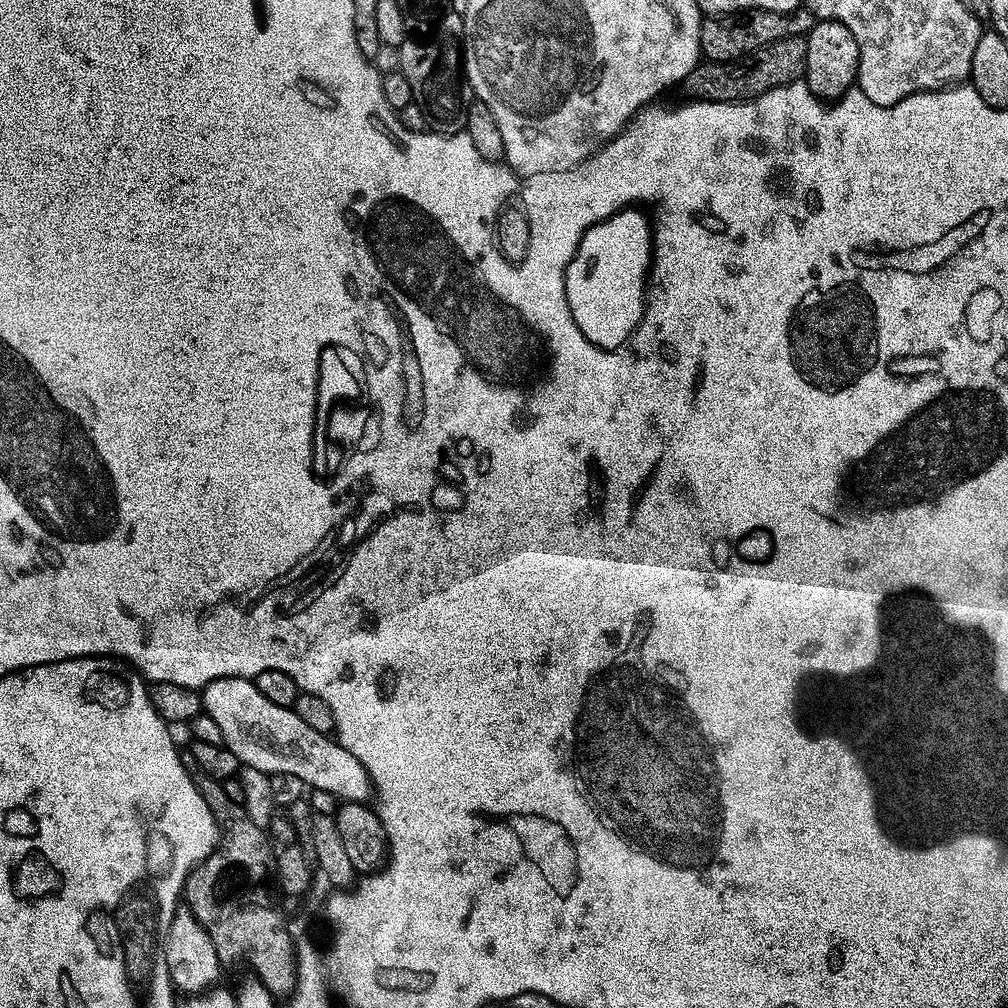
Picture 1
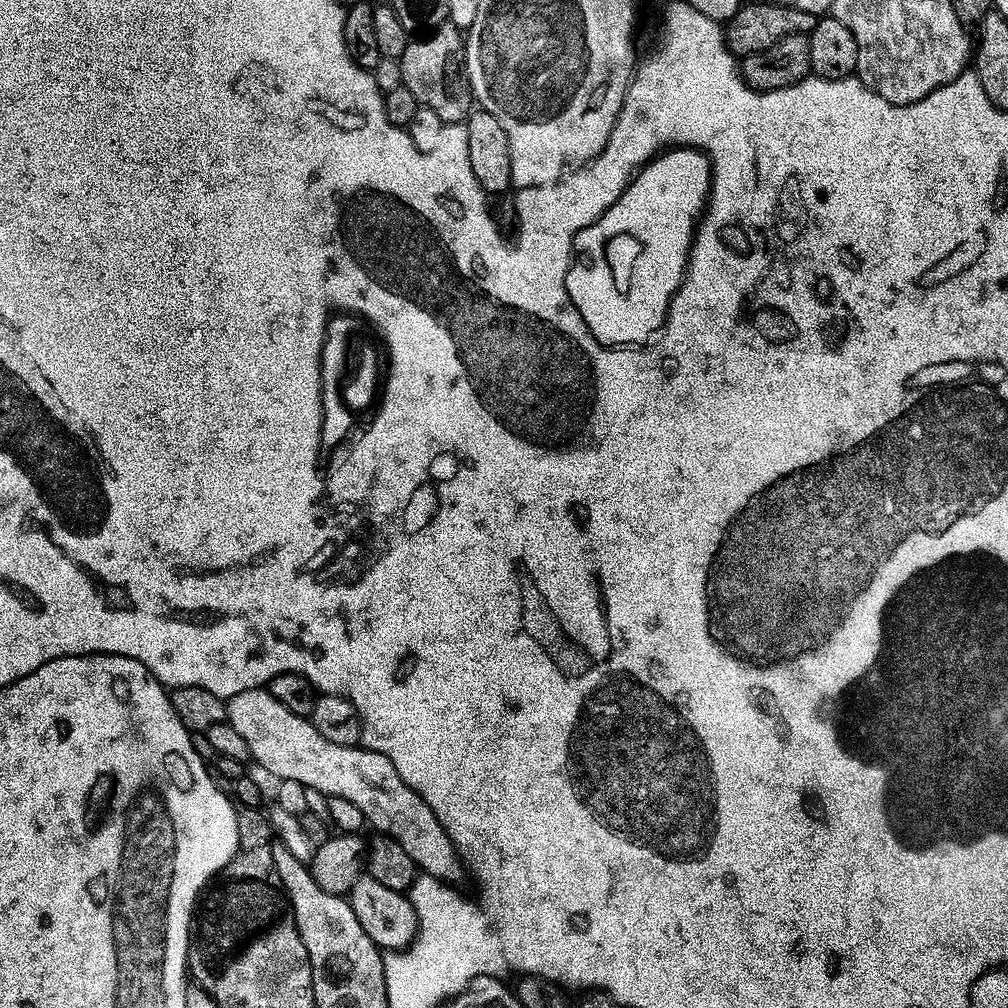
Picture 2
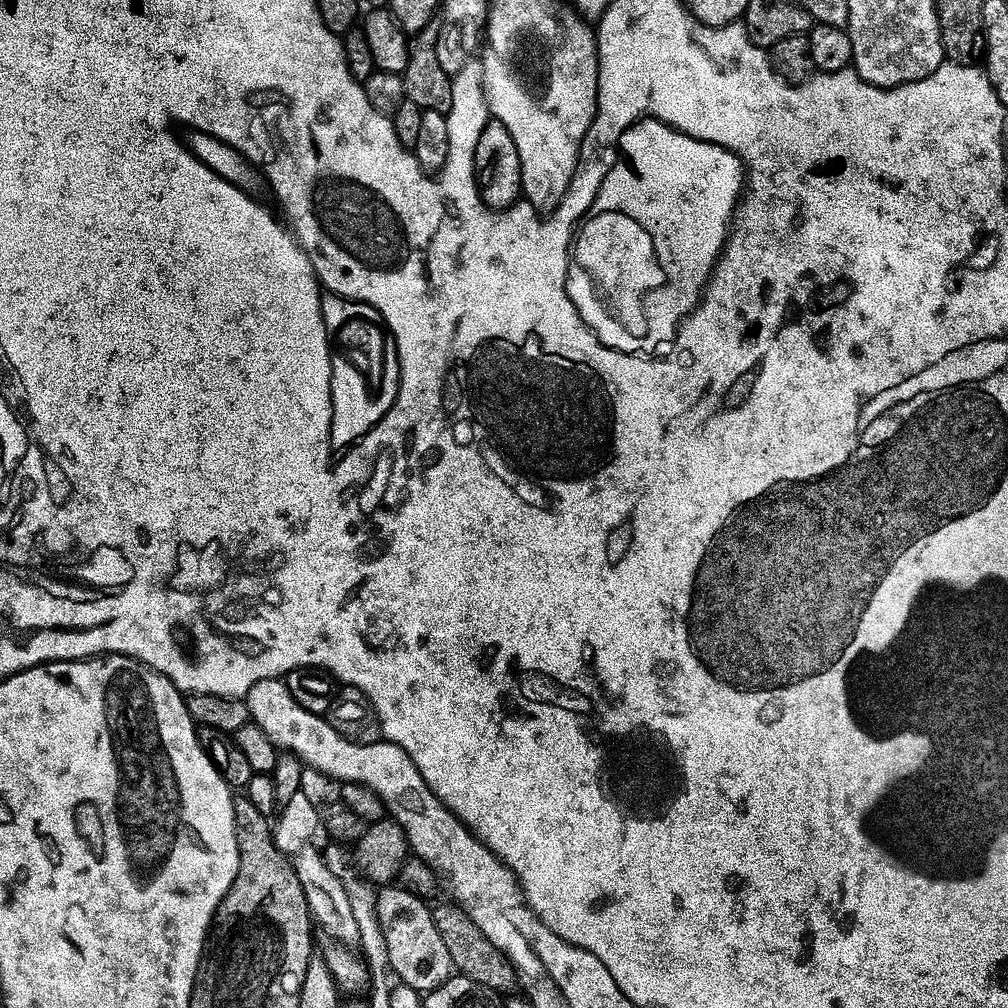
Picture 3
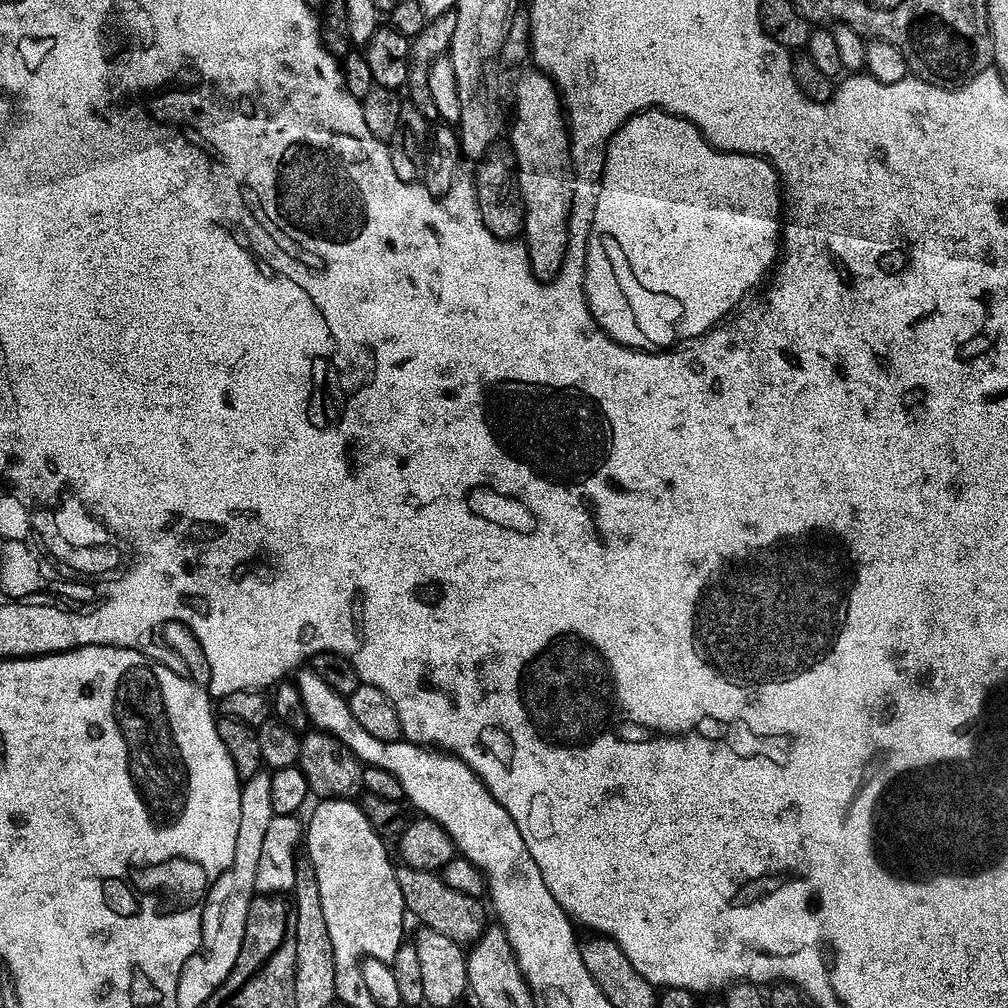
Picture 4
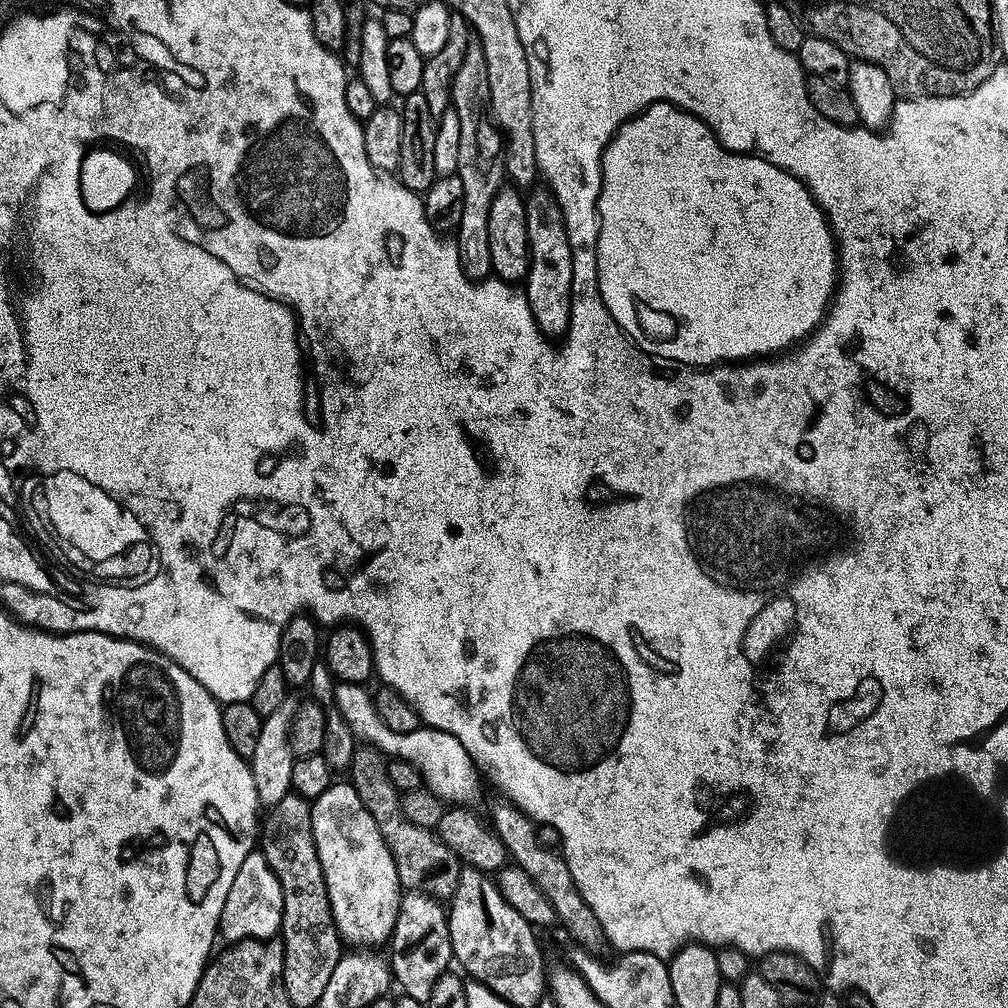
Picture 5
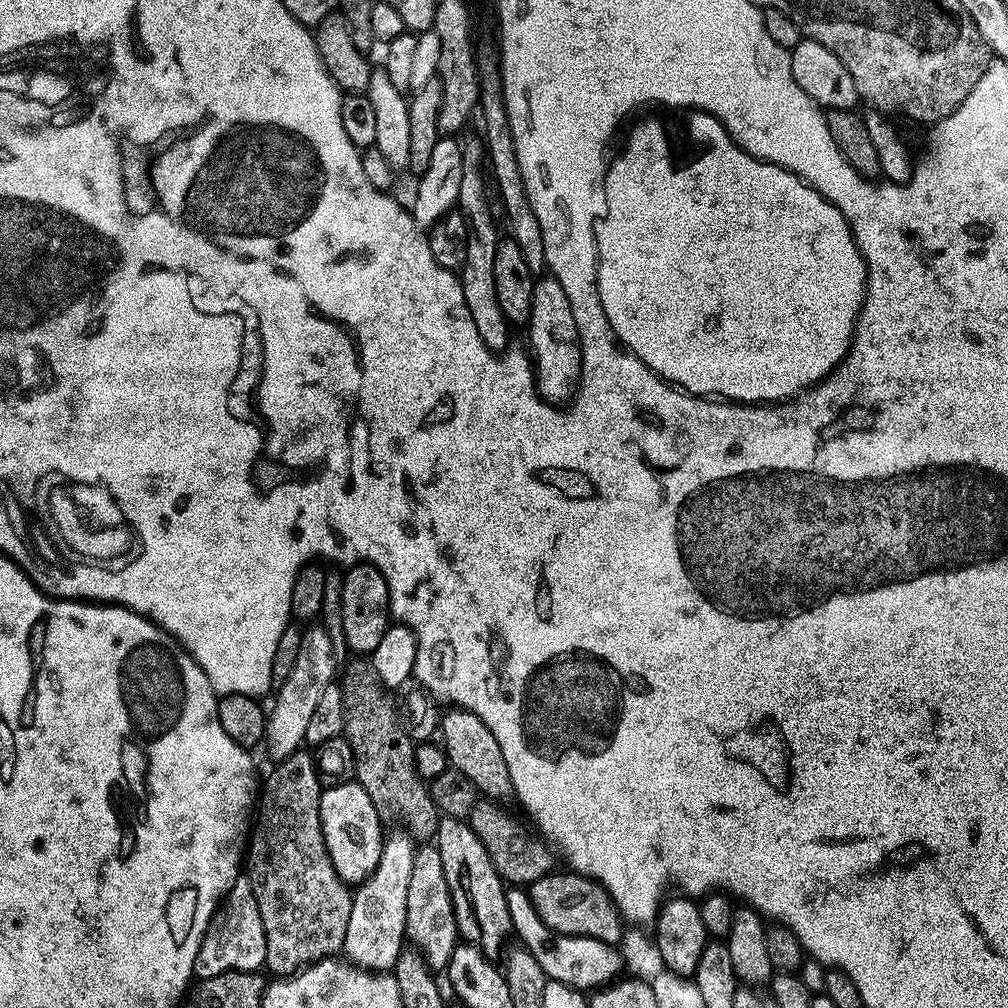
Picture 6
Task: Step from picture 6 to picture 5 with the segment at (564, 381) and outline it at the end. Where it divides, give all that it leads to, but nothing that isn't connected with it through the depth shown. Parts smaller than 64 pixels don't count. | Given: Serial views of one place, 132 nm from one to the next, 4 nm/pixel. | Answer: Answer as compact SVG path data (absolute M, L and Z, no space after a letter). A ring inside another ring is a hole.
M551 195L531 197L528 200L528 225L532 261L526 281L526 295L542 334L549 338L563 338L568 334L572 317L574 282L574 254L571 252L570 238L567 236L563 210Z

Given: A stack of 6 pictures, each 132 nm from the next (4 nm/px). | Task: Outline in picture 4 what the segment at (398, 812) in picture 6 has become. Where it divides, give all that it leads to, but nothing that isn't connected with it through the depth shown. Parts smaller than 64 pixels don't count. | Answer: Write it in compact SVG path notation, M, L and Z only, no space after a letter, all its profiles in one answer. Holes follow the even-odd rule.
M397 867L396 877L402 890L404 907L409 917L417 916L424 923L423 927L430 932L442 934L442 938L450 938L450 942L461 946L471 946L484 935L489 925L489 913L479 899L460 894L448 886L440 874L423 872L413 868Z

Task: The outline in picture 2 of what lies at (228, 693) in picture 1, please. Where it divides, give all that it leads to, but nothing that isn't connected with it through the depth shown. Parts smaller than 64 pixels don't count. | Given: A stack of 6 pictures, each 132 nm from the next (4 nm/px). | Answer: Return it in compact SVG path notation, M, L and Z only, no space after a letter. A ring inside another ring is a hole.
M255 688L246 694L238 694L233 700L227 701L228 719L227 723L234 726L234 730L238 730L238 734L242 734L242 738L246 738L246 744L250 746L252 760L257 764L261 764L274 774L279 780L289 780L290 782L302 782L304 788L313 788L321 791L322 794L329 798L346 798L346 802L354 802L354 806L358 806L358 810L362 810L362 814L366 814L369 825L382 836L388 836L394 842L402 846L406 853L410 854L410 858L416 863L417 869L425 876L432 876L435 880L441 880L443 884L449 886L459 885L459 880L466 876L466 869L461 861L460 856L456 853L456 847L451 838L446 834L446 830L442 826L442 822L438 822L438 818L434 814L434 810L430 810L430 806L426 806L426 802L414 790L410 790L410 786L406 786L406 782L402 782L402 778L398 774L398 770L394 770L394 762L390 762L390 758L386 758L377 752L370 752L367 748L361 746L358 748L347 748L346 746L334 746L334 742L326 742L326 738L322 738L322 734L318 734L318 730L314 730L311 719L299 716L298 714L290 714L290 710L286 710L286 706L282 706L282 702L278 702L278 698L271 696L264 688Z

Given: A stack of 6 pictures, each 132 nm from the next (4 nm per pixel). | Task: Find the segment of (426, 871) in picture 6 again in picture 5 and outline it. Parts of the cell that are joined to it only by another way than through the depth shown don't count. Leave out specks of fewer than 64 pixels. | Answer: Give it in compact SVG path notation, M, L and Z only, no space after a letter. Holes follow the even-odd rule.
M408 892L401 899L398 922L390 941L390 963L395 983L401 988L399 991L414 998L414 1002L427 1005L430 994L434 994L434 986L449 975L451 968L448 967L453 967L448 913L449 909L427 892Z

